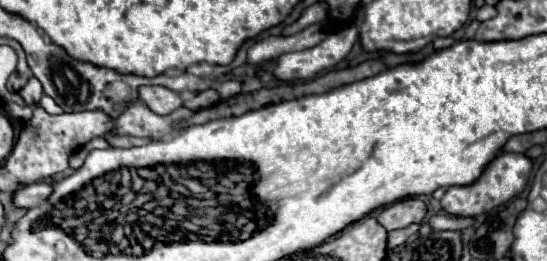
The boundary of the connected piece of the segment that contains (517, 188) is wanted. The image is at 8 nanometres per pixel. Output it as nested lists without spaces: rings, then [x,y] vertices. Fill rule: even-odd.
[[[501,152],[497,158],[493,158],[483,174],[467,186],[449,186],[447,192],[441,198],[441,208],[451,214],[451,216],[477,216],[483,212],[493,210],[495,206],[511,200],[515,194],[519,194],[531,174],[531,160],[525,154],[511,154],[511,152]]]

